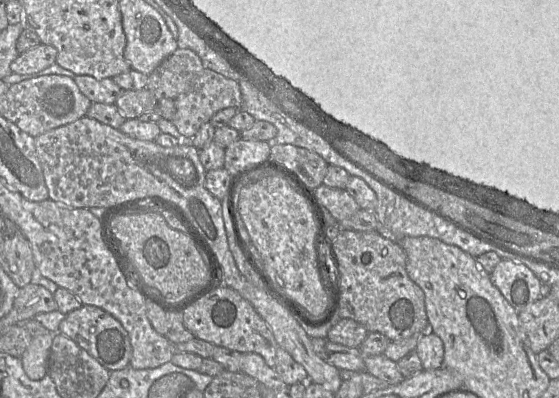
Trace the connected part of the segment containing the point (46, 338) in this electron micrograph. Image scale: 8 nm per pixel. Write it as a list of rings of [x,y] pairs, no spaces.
[[[54,333],[33,337],[30,345],[21,356],[23,369],[31,380],[41,380],[48,374],[48,359]]]

